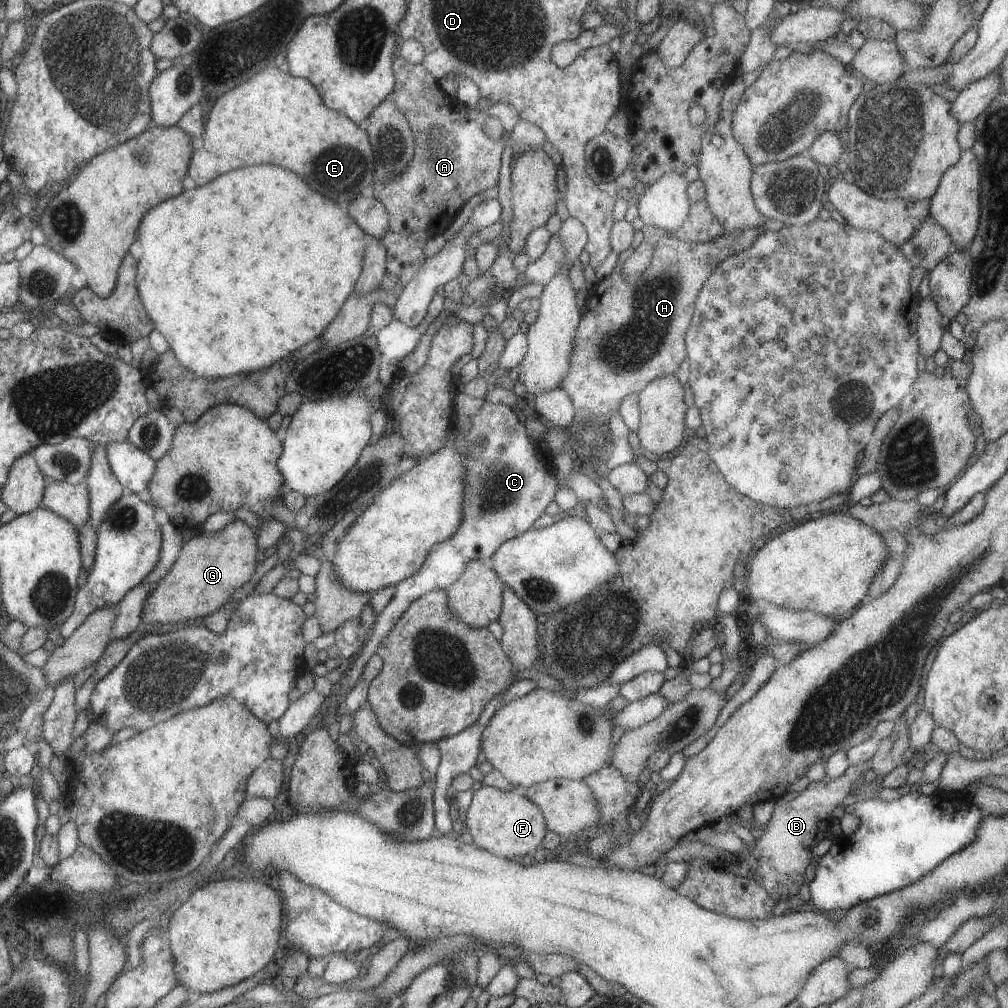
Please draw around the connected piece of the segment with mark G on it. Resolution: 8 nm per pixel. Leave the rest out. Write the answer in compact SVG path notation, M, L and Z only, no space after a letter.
M240 519L231 520L215 532L202 531L183 544L172 567L156 582L156 587L145 599L141 620L144 623L169 624L211 614L221 608L233 592L249 582L255 566L260 561L260 555L255 531Z

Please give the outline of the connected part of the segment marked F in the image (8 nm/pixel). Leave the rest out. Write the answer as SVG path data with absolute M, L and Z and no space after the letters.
M481 784L479 789L472 793L470 804L461 815L472 842L491 854L515 859L541 851L546 831L542 812L527 798L519 795L516 789L500 791Z

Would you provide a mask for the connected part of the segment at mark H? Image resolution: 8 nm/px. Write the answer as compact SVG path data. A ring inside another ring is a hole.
M763 225L748 229L733 229L704 243L689 243L671 236L661 237L654 246L650 265L633 287L623 280L621 264L619 266L614 264L607 280L603 284L598 283L600 290L585 302L585 312L581 314L575 331L570 369L558 387L567 393L574 407L574 417L570 426L565 427L570 430L572 438L581 440L581 444L588 445L590 448L605 444L611 440L611 436L605 435L608 418L611 413L618 410L622 398L638 393L651 380L661 378L665 374L673 374L679 368L681 360L685 358L683 336L691 320L697 292L719 263L736 252L749 249L762 230L764 230Z

